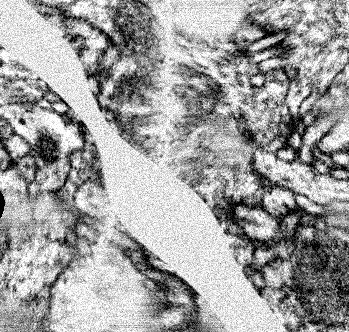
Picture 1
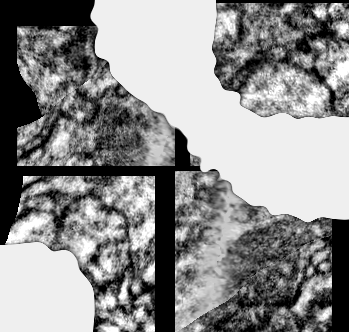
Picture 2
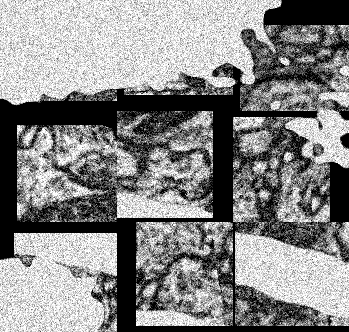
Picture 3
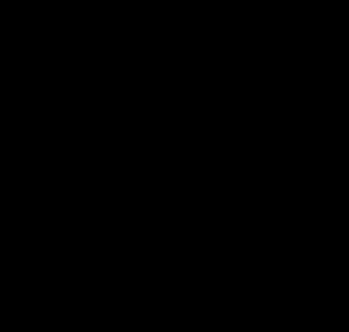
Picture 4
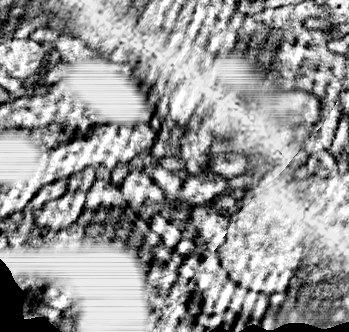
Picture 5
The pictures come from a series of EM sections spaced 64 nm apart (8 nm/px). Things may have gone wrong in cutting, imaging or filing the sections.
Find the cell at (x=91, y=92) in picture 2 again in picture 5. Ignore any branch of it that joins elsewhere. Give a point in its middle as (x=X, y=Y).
(x=61, y=214)

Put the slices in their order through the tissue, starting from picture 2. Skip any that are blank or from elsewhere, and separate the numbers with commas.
2, 3, 1, 5

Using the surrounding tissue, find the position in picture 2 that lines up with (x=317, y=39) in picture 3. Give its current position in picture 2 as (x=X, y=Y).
(x=311, y=27)

